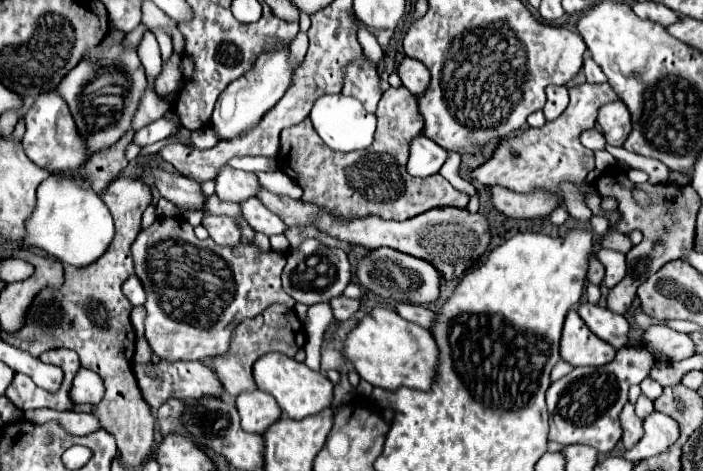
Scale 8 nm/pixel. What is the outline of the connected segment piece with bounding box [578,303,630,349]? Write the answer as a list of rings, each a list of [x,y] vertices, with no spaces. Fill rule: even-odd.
[[[582,303],[578,307],[578,313],[594,335],[608,341],[616,349],[622,349],[628,343],[630,325],[624,315],[612,313],[610,309],[600,307],[600,305],[592,305],[592,303]]]

